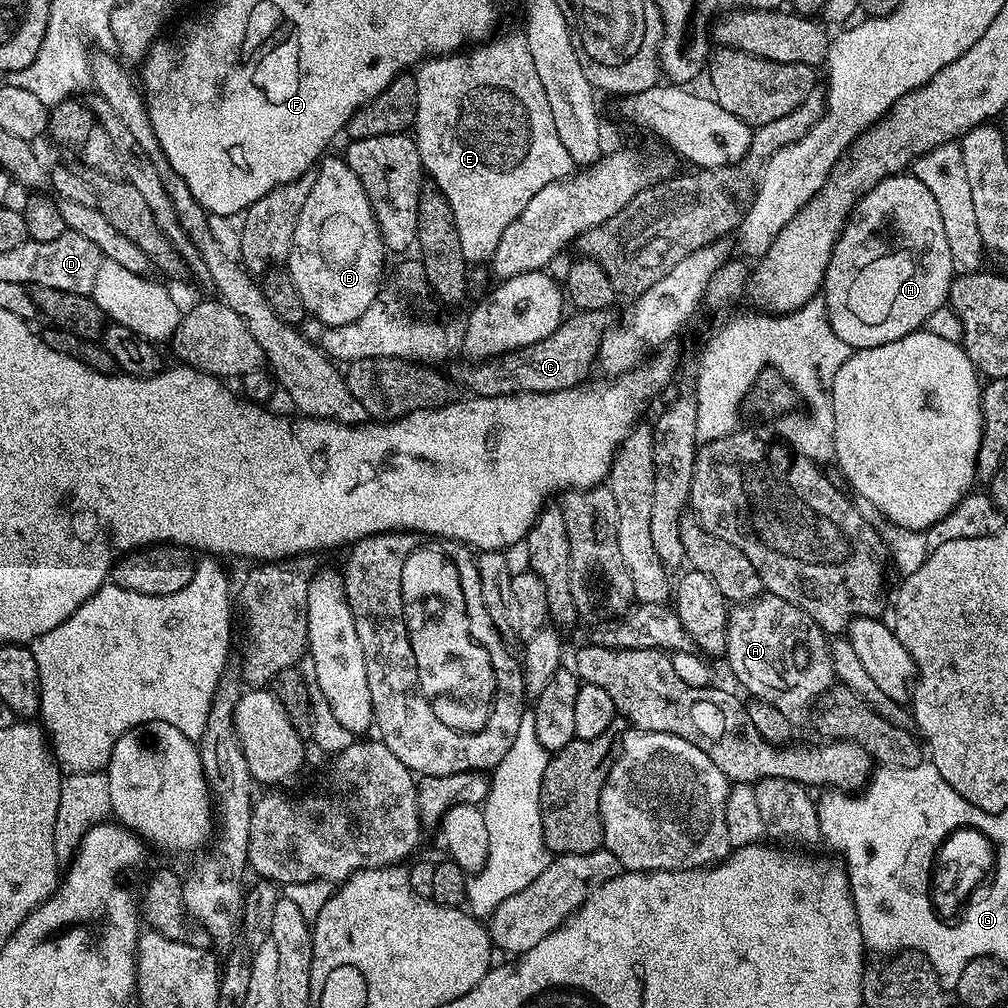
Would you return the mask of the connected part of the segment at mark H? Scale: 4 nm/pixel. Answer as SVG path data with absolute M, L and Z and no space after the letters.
M897 174L895 176L887 176L882 182L875 184L856 203L856 207L848 215L842 234L836 239L834 254L830 254L830 266L824 275L822 299L828 308L828 321L834 330L834 334L838 334L838 338L842 338L842 342L846 342L849 349L873 348L874 346L882 346L886 342L894 342L911 332L921 331L931 314L949 303L953 279L954 273L952 270L952 259L950 258L950 246L946 243L946 229L942 226L942 213L938 211L938 202L934 202L934 194L930 194L930 190L926 190L926 186L922 182L918 182L916 176Z

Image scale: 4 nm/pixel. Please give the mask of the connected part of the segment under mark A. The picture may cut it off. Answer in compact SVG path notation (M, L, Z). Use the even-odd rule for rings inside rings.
M761 594L729 611L726 661L749 697L770 702L782 714L797 718L834 683L830 644L824 640L826 633L798 606L781 596Z

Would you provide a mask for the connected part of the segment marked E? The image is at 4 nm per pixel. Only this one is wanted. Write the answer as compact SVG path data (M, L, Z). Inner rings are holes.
M520 34L499 36L455 54L429 58L423 61L414 72L418 86L418 110L414 125L414 139L420 151L420 162L424 166L425 173L430 177L431 183L439 188L440 193L450 202L450 210L454 210L454 222L458 226L458 242L462 246L465 260L469 262L487 261L498 246L506 226L510 226L510 222L514 222L514 218L518 218L518 214L522 214L522 210L526 210L530 198L534 198L534 194L538 194L538 190L542 190L542 186L550 186L554 181L562 180L574 172L572 158L567 153L565 146L562 146L562 141L558 138L558 133L554 128L553 115L550 114L550 103L546 100L541 79L538 78L538 73L534 70L534 60L530 56L530 50L527 49L527 42Z

